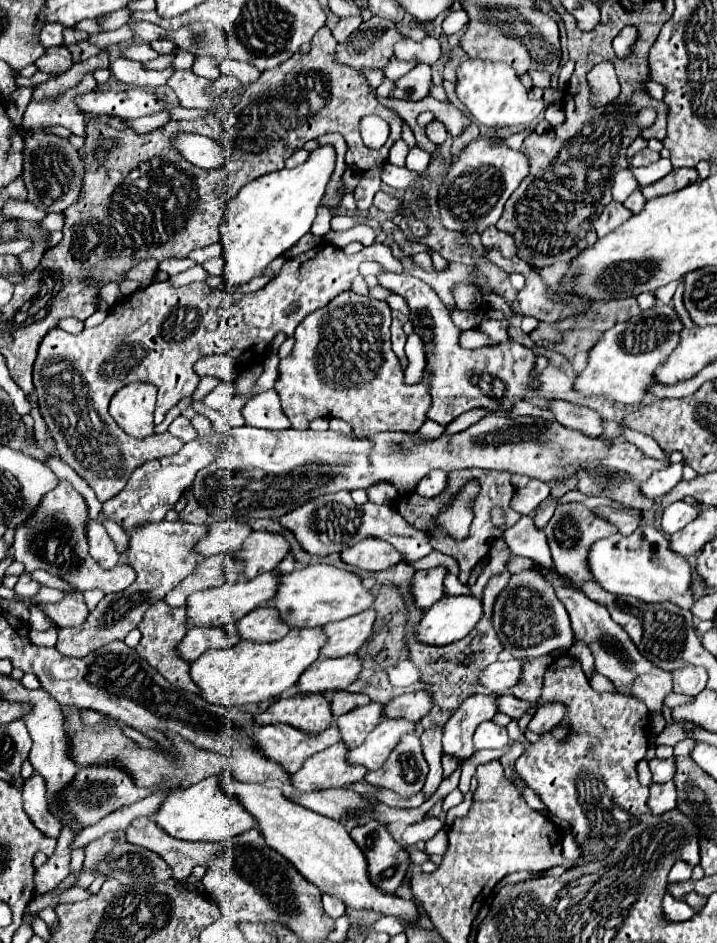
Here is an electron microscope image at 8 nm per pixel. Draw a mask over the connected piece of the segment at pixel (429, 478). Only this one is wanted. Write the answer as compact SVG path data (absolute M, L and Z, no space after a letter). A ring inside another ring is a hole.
M433 470L419 480L419 486L415 488L415 492L421 496L437 496L445 488L445 484L447 484L447 472Z

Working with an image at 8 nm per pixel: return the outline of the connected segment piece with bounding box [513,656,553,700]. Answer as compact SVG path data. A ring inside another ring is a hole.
M551 656L527 660L527 664L523 666L521 680L513 686L513 696L517 696L519 700L539 700L543 692L543 674L551 662Z

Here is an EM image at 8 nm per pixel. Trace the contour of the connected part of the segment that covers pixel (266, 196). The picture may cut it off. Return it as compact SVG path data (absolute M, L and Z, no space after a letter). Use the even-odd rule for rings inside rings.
M333 144L319 146L309 152L307 162L293 170L279 170L259 176L245 184L239 194L229 200L223 224L221 224L221 246L225 258L225 282L235 288L261 276L263 268L289 250L305 232L309 232L317 206L323 200L327 184L335 170L335 148Z

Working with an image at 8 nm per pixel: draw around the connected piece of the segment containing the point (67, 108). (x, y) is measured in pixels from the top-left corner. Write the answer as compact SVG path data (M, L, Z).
M87 74L79 86L47 98L43 102L31 102L23 114L23 128L35 130L35 126L65 126L73 134L85 136L85 114L75 106L75 98L79 94L87 94L97 86L93 74Z

